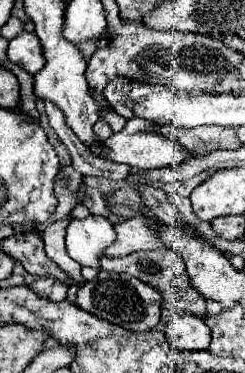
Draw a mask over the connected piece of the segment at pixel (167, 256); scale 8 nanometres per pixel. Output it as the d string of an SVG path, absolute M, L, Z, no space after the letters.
M163 248L163 250L153 250L153 252L135 252L135 254L123 256L123 258L103 256L101 270L127 272L127 274L151 284L153 288L157 288L161 292L163 306L167 310L171 310L173 314L195 314L195 316L203 316L205 314L205 300L195 290L191 290L189 278L187 278L187 270L185 270L185 262L175 250Z

